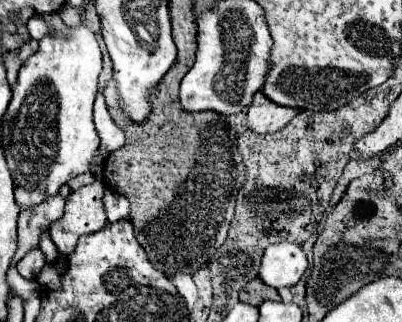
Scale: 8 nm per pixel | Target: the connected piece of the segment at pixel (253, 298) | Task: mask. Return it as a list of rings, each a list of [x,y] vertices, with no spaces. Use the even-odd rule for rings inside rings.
[[[259,276],[253,278],[251,282],[247,282],[247,286],[241,290],[239,294],[239,300],[241,302],[247,302],[247,304],[253,304],[253,306],[261,306],[265,300],[281,300],[277,290],[267,286]]]

